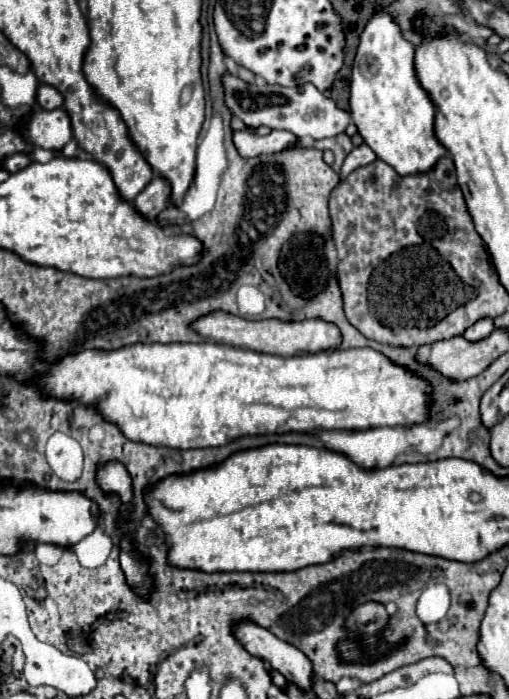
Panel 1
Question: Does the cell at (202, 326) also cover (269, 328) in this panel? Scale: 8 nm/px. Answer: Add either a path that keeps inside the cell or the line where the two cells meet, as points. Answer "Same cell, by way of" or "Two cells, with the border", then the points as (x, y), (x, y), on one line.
Same cell, by way of (240, 333)

